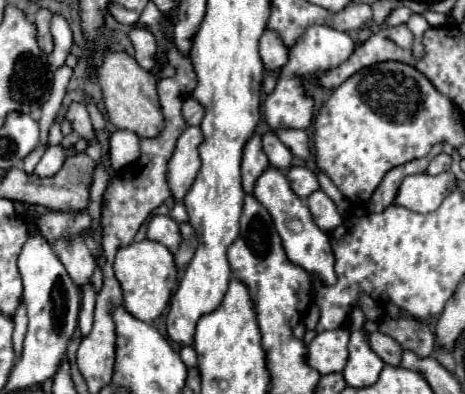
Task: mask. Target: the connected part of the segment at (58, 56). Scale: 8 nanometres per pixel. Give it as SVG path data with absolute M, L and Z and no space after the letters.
M54 16L52 18L52 36L54 36L54 52L50 54L52 58L52 68L60 68L66 62L66 56L70 54L72 48L72 30L68 26L68 22L62 16Z

